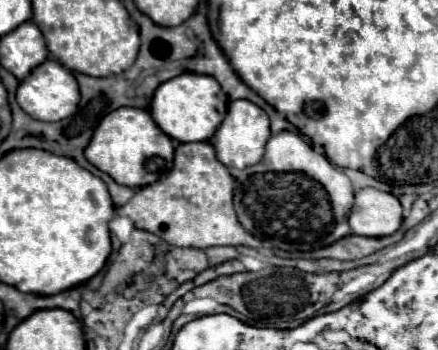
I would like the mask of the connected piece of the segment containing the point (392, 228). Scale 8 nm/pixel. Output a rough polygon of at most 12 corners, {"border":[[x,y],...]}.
{"border":[[355,193],[351,233],[393,235],[403,221],[395,195]]}

